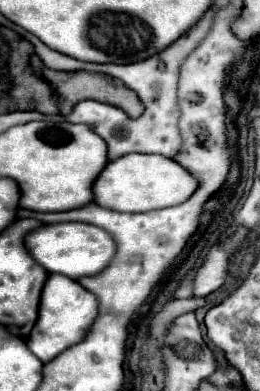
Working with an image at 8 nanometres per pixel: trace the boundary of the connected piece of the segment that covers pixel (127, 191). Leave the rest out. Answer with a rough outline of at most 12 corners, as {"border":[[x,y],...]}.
{"border":[[158,154],[112,160],[96,204],[120,212],[178,206],[198,178]]}

